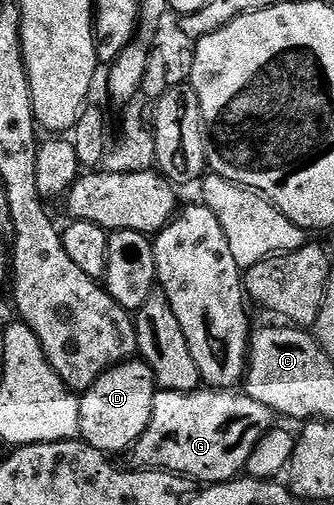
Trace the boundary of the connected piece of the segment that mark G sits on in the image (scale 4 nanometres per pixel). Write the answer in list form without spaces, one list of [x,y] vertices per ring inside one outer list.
[[[239,390],[156,391],[155,409],[146,439],[148,441],[159,440],[159,448],[145,449],[144,458],[152,460],[155,463],[152,465],[158,466],[160,469],[177,472],[192,481],[204,480],[202,483],[207,486],[226,484],[228,480],[236,479],[246,469],[250,455],[257,449],[263,436],[272,432],[272,429],[276,427],[277,416],[261,402],[249,398],[242,391],[235,391]]]

